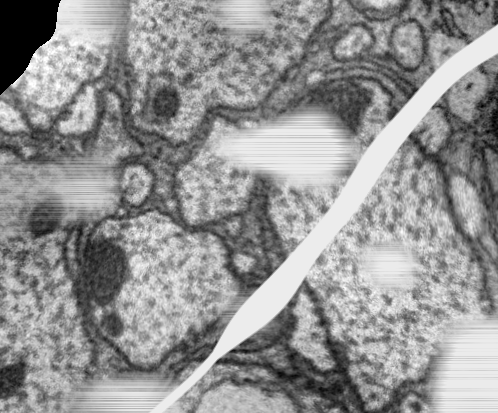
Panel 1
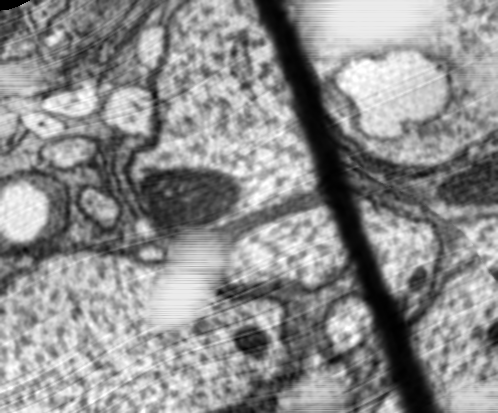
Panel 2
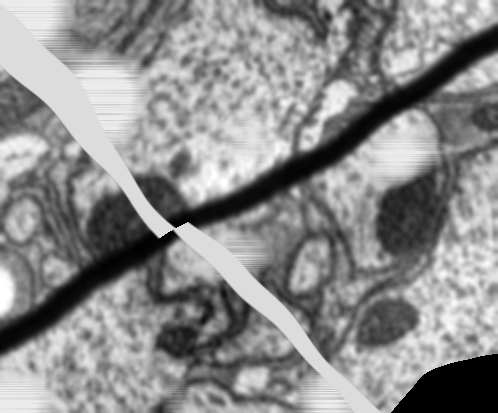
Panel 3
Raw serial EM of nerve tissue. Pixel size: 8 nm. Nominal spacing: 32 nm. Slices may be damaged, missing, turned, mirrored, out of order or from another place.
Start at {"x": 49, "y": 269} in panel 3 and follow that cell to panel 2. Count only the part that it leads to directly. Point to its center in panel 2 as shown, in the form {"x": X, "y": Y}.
{"x": 100, "y": 206}

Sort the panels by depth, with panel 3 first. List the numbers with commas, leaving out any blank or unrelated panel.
3, 1, 2

